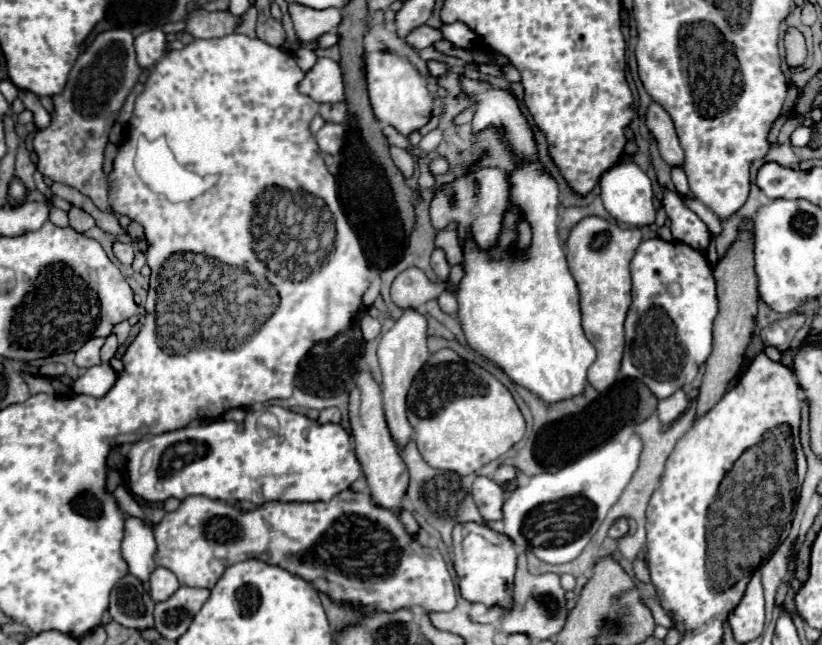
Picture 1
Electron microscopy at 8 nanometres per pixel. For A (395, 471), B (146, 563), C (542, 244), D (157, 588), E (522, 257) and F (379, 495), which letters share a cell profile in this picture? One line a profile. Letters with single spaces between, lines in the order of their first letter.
A F
B
C E
D

